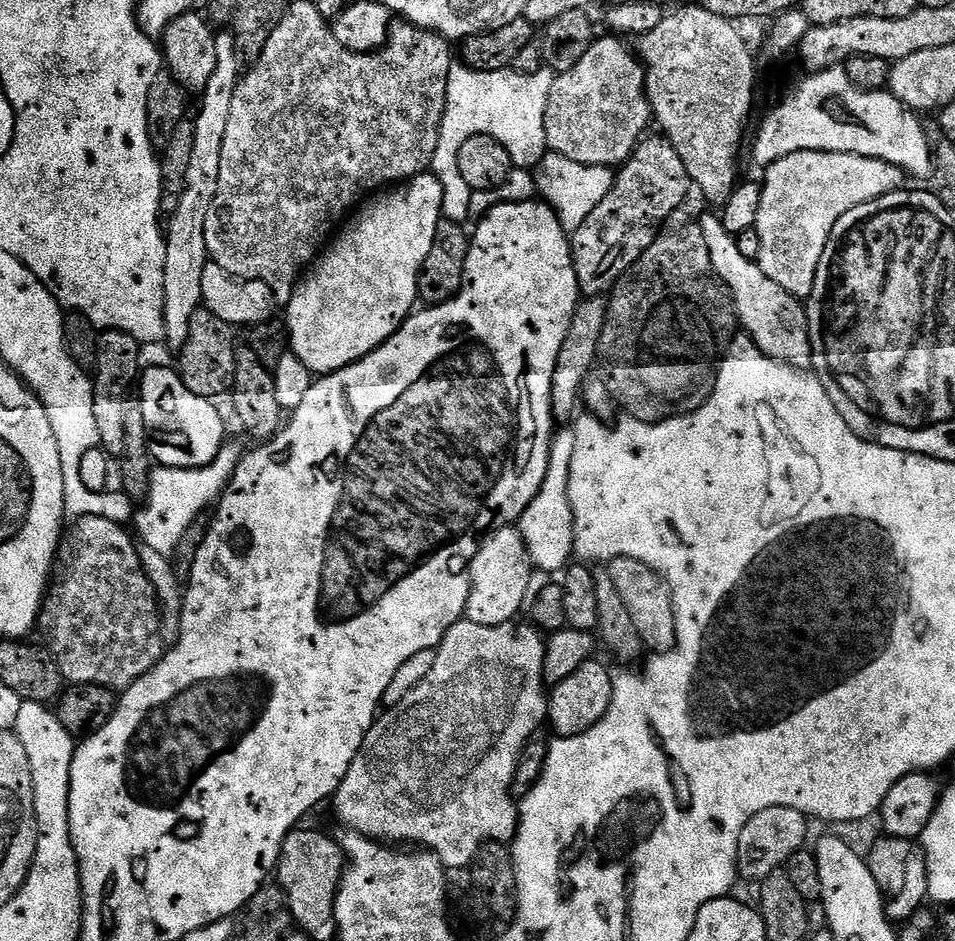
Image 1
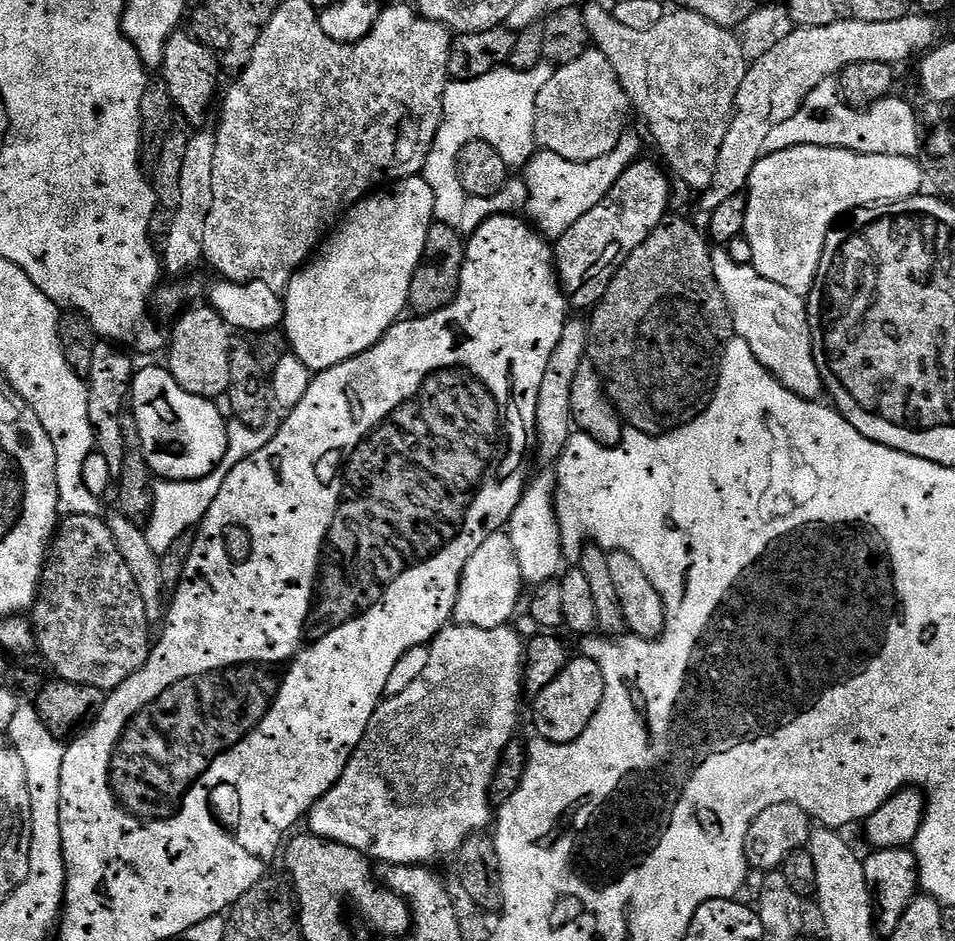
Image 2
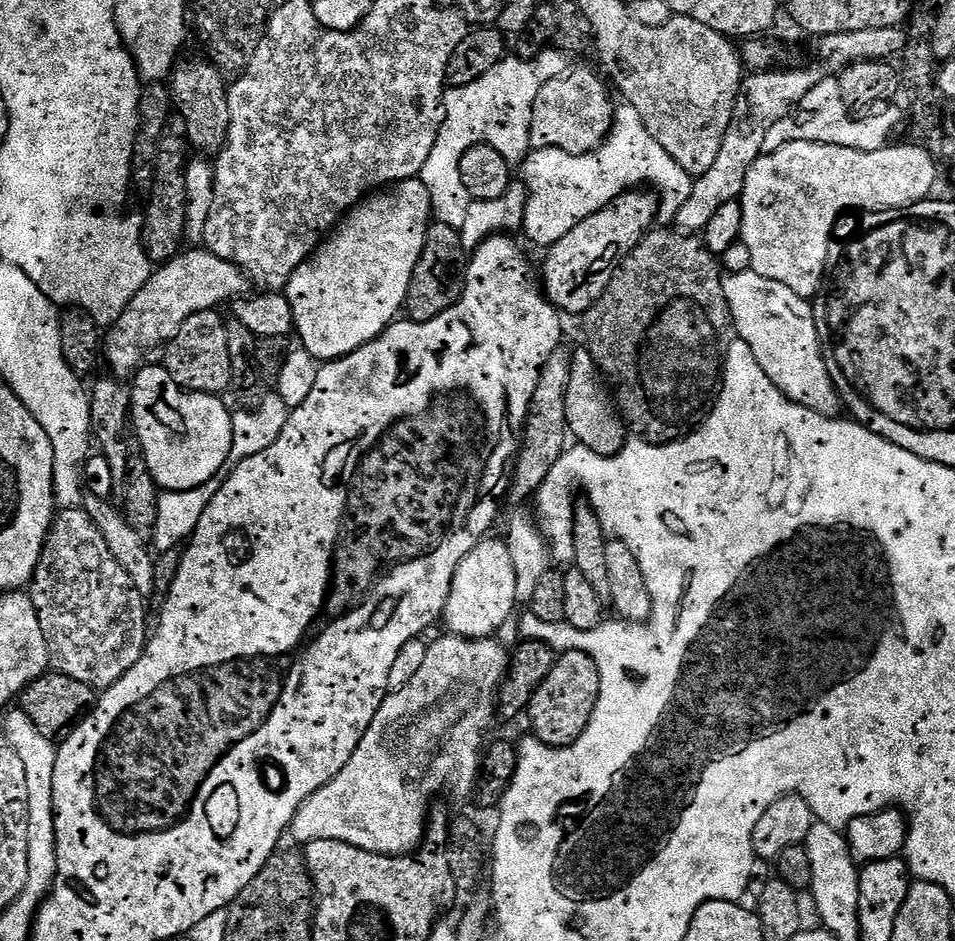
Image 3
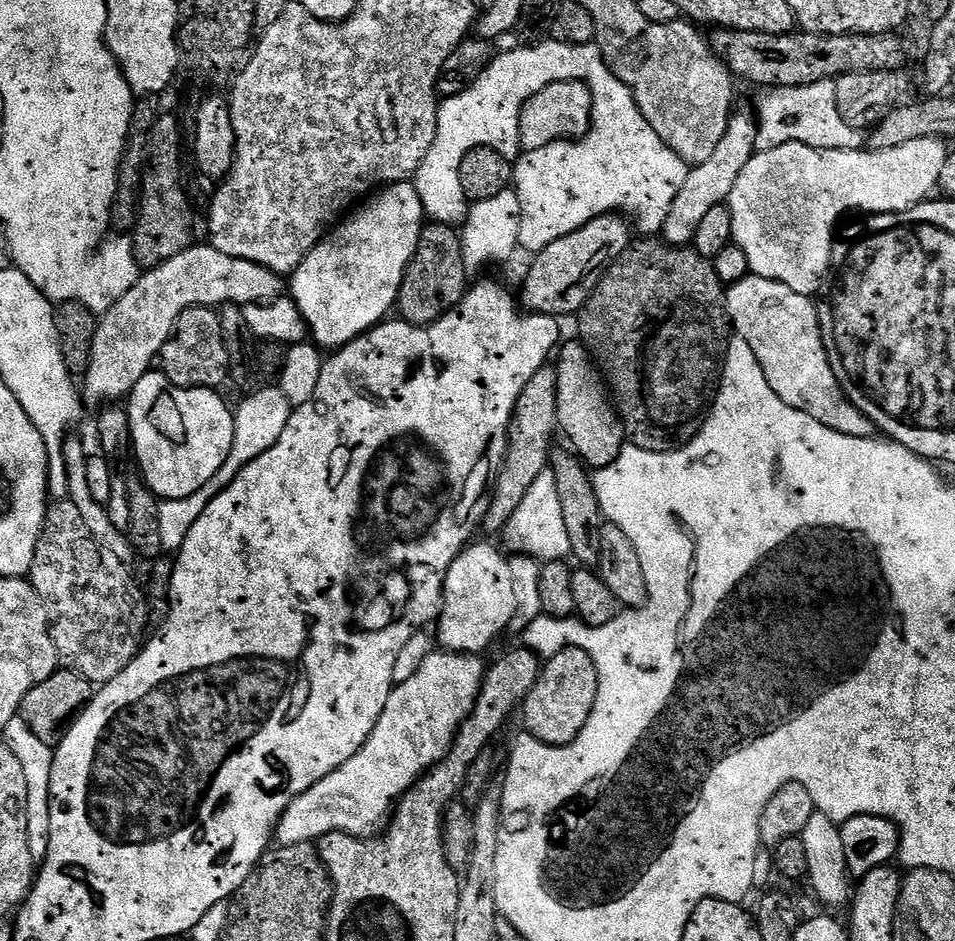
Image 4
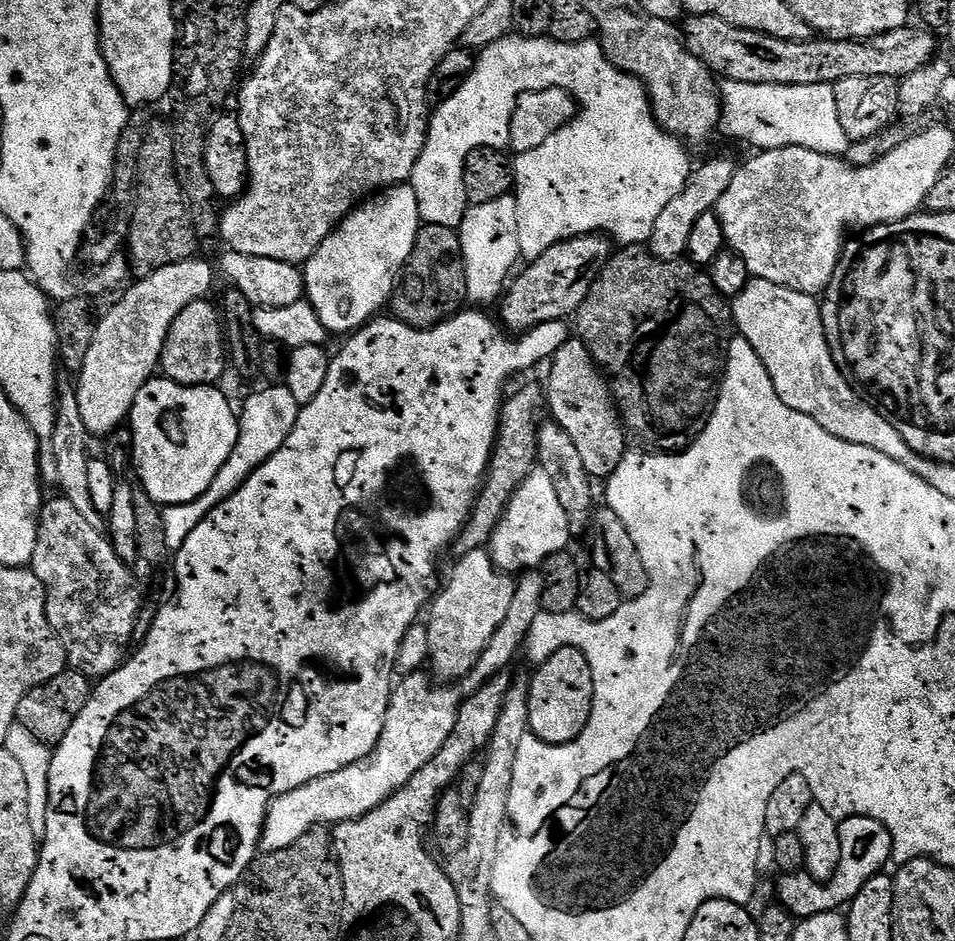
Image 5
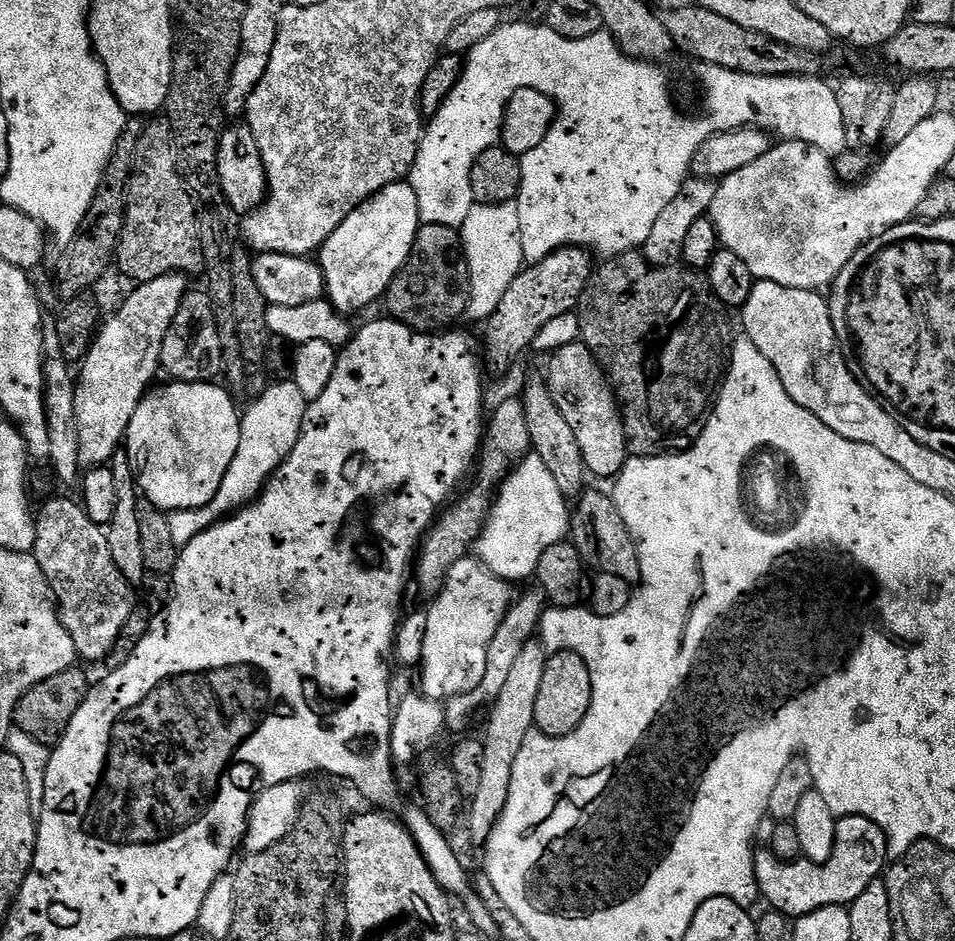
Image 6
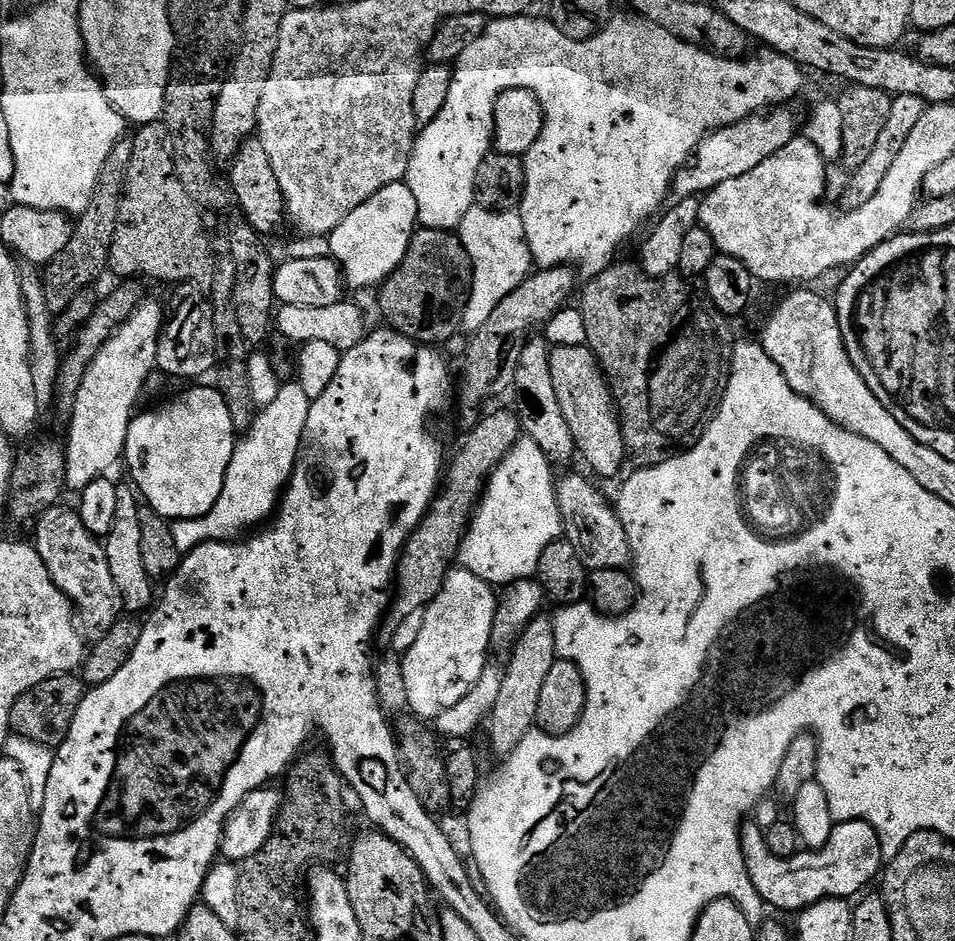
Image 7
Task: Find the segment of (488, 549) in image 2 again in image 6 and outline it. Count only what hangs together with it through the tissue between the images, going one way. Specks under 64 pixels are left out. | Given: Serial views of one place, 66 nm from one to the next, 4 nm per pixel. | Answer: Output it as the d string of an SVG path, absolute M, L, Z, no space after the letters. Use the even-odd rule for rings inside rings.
M479 559L458 562L442 590L431 601L422 633L422 656L418 665L423 695L437 702L465 696L486 674L486 650L514 599L509 581L498 578Z

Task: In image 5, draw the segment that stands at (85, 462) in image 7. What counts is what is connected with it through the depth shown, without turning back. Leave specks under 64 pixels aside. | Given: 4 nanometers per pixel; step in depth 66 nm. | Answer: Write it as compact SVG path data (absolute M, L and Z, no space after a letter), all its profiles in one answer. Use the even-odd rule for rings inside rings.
M201 258L183 260L170 266L162 266L162 270L151 272L148 276L137 279L136 285L109 310L99 317L99 324L94 334L94 343L86 355L85 365L78 373L80 382L75 385L78 406L81 408L82 422L85 423L89 437L103 436L108 438L120 428L132 415L134 398L138 398L138 390L153 379L160 363L160 355L166 342L166 334L170 334L170 326L174 326L174 318L190 306L190 302L205 299L212 288L212 268Z

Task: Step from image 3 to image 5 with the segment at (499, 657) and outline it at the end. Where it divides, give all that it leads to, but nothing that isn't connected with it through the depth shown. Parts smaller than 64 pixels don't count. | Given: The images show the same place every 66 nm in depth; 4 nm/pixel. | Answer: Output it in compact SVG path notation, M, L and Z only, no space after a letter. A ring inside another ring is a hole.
M424 670L405 675L400 681L393 687L392 698L388 701L382 738L365 760L334 774L326 774L306 786L298 786L298 790L290 790L268 805L260 835L261 853L286 850L286 846L294 846L298 838L321 826L335 826L344 820L362 818L393 792L406 786L406 782L410 782L410 778L414 778L414 774L418 774L418 770L442 750L442 742L446 742L450 730L454 730L461 693L452 689L455 687L437 682Z

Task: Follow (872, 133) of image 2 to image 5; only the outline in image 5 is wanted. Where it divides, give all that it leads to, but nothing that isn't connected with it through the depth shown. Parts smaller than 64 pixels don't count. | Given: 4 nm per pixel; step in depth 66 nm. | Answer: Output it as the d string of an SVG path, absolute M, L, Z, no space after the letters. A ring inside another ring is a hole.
M724 80L719 89L722 109L719 131L732 140L749 140L756 150L805 148L838 157L843 157L849 146L830 84L774 86Z

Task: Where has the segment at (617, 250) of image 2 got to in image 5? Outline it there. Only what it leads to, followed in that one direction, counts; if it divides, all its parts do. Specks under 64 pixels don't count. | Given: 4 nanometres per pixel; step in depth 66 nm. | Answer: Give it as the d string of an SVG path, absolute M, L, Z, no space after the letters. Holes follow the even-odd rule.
M603 234L575 236L572 240L563 240L561 244L550 246L546 254L531 261L527 265L528 269L507 285L499 316L503 327L509 333L523 334L546 322L567 321L575 317L586 294L590 294L590 286L613 255L613 241Z

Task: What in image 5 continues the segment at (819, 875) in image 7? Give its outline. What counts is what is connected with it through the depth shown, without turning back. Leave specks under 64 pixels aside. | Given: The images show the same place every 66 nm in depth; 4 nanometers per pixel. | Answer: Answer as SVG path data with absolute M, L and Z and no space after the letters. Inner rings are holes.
M845 816L839 821L841 838L841 861L837 866L831 880L821 882L809 876L806 871L790 872L781 875L776 884L776 896L782 907L791 912L793 917L803 918L834 912L851 904L852 899L866 886L870 878L881 875L884 868L894 856L894 841L890 838L890 830L882 826L874 818L862 818L861 816Z

